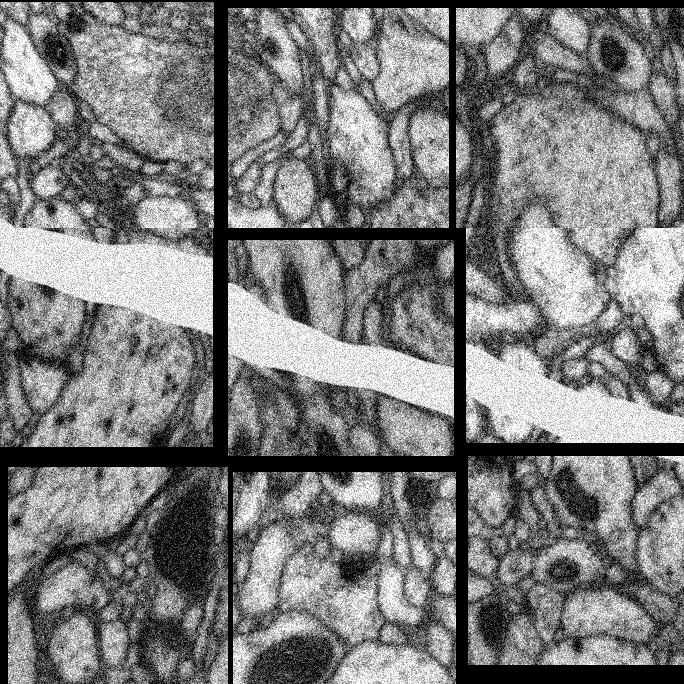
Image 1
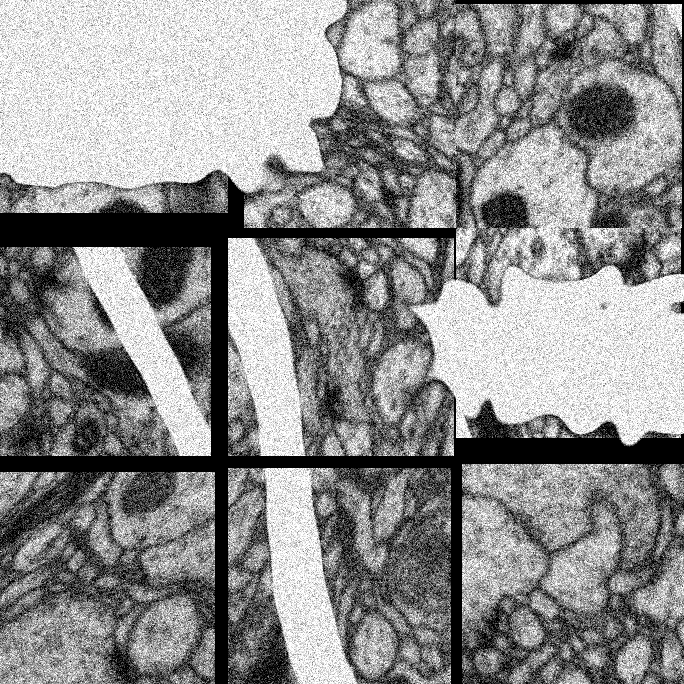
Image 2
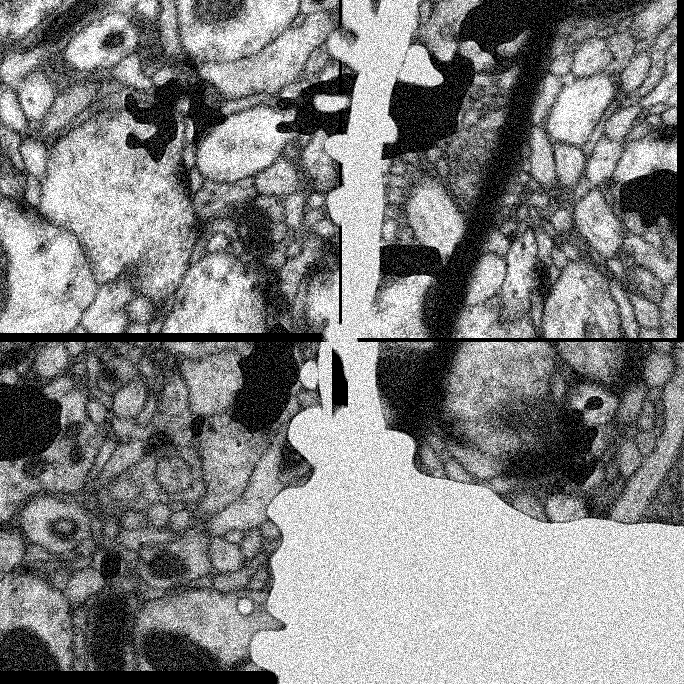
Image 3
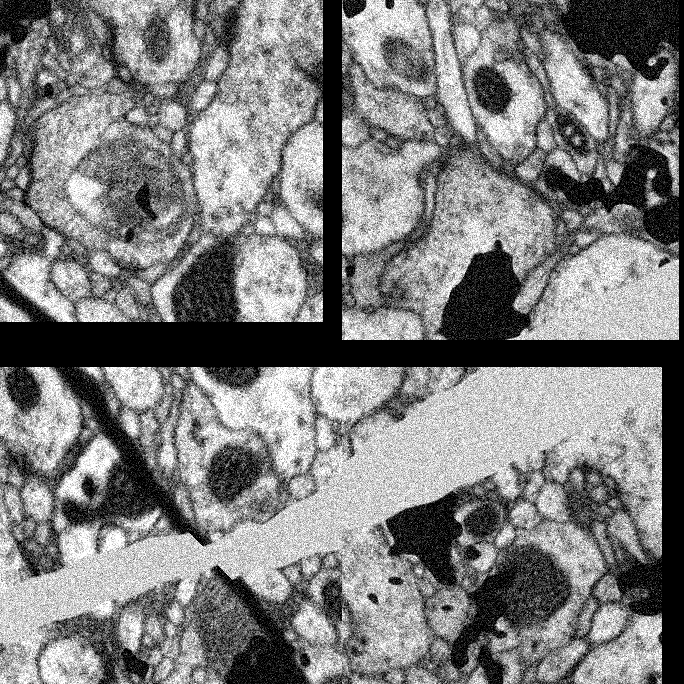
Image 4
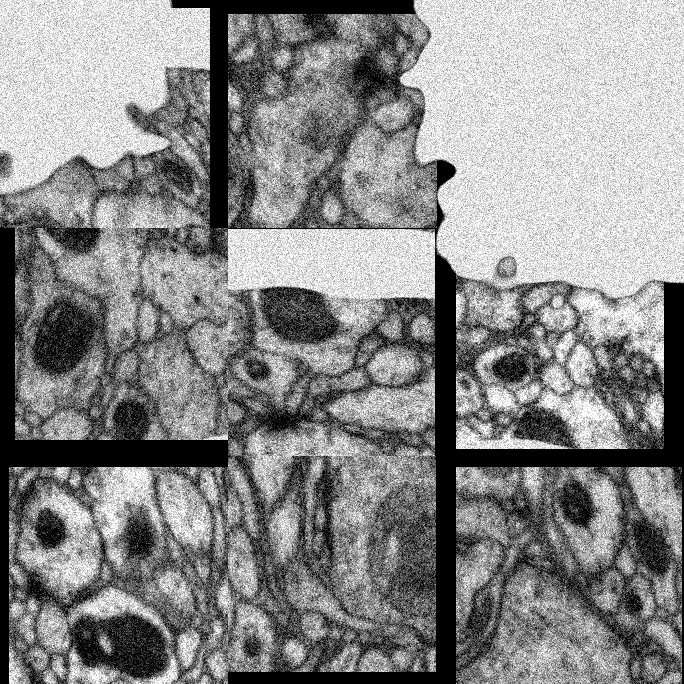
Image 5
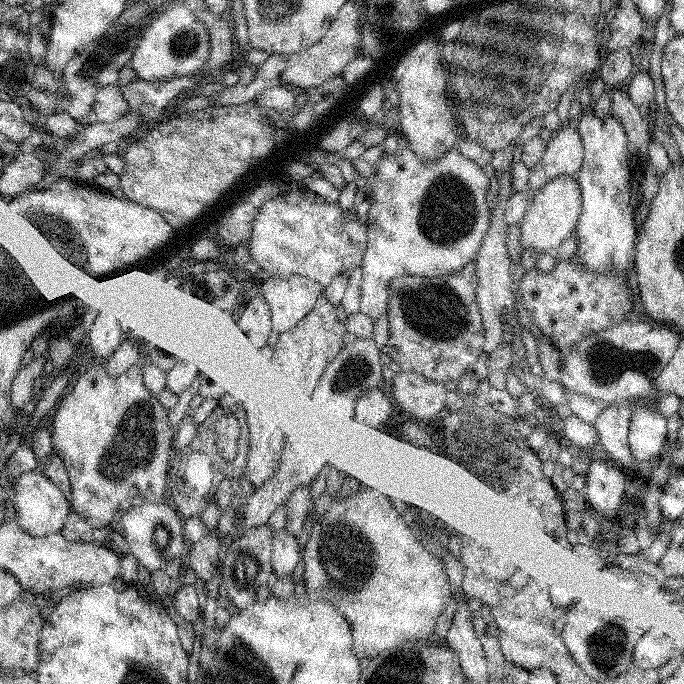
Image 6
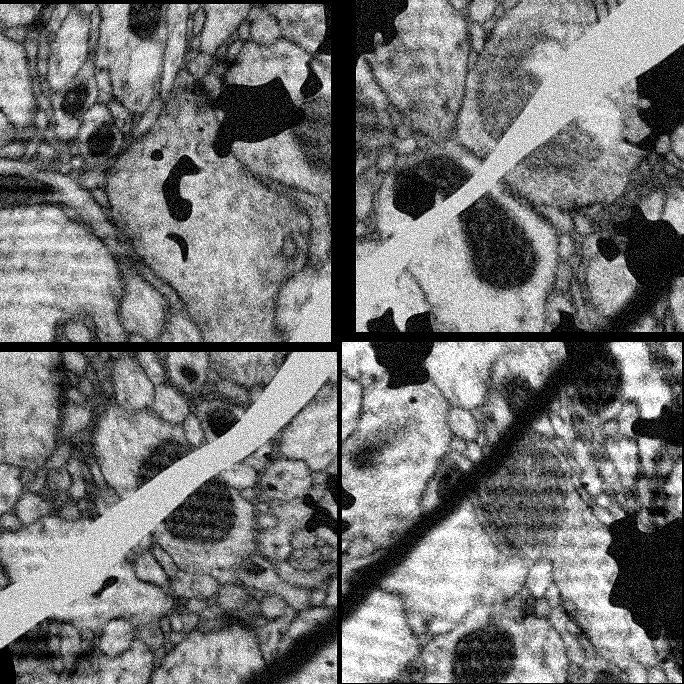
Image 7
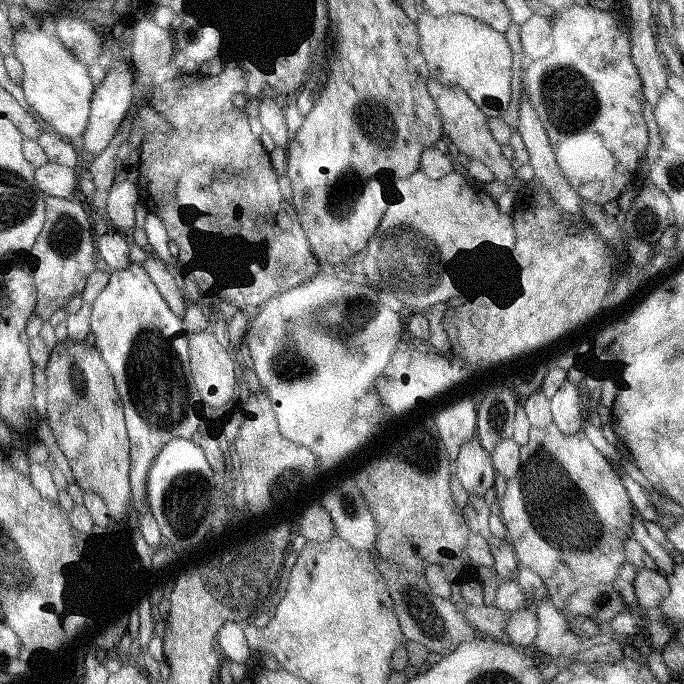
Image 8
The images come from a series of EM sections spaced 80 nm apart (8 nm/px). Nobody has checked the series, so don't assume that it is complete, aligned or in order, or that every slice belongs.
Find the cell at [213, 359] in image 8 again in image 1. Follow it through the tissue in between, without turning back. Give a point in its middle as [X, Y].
[173, 221]

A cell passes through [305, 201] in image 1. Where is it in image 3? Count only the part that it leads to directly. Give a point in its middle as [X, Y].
[435, 220]

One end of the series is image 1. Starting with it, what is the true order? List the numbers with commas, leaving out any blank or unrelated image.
1, 2, 3, 6, 5, 4, 7, 8

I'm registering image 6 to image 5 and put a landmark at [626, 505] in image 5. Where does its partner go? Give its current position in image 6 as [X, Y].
[119, 29]

